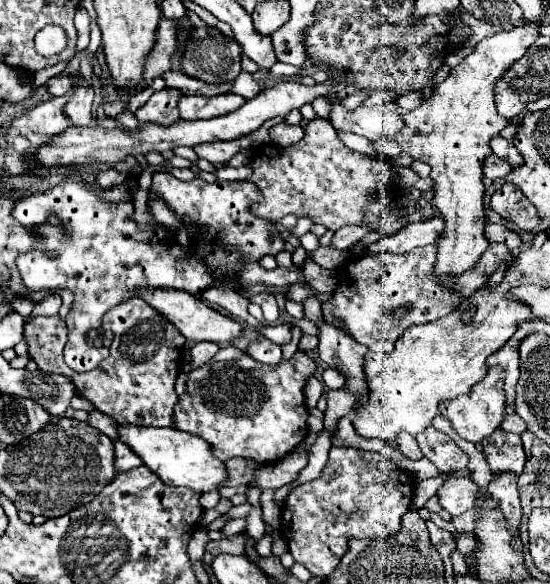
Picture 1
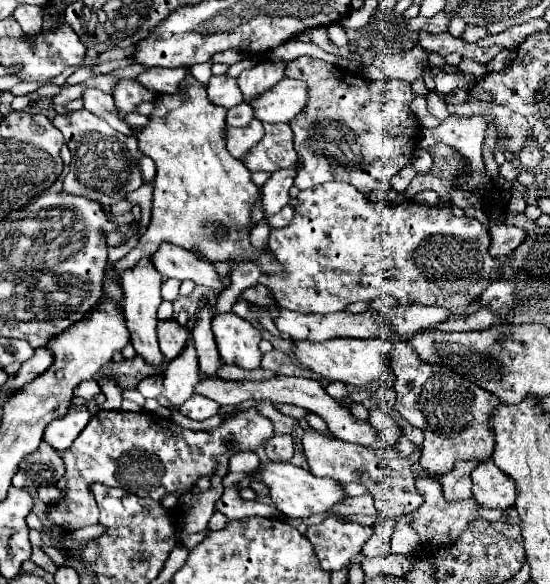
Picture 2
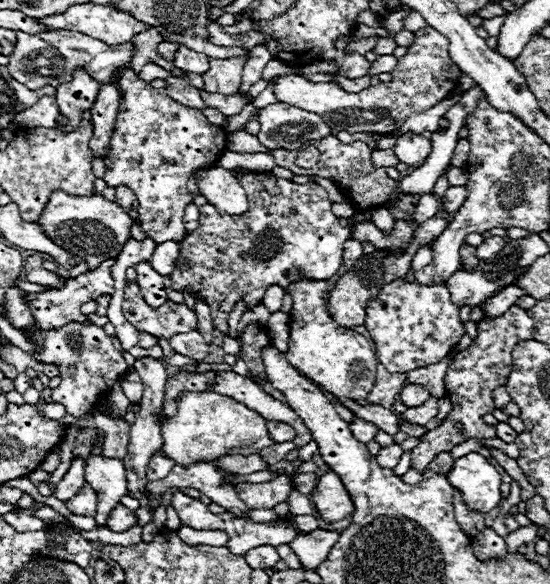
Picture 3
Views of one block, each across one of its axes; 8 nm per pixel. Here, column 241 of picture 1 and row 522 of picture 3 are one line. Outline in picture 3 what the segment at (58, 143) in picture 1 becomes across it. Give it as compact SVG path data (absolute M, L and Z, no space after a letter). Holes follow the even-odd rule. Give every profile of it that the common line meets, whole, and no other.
M120 504L120 506L116 506L116 508L112 510L106 526L108 526L112 532L126 532L128 528L132 528L132 526L136 526L136 524L138 524L138 520L136 520L134 512L132 512L130 508L126 508L126 506Z

